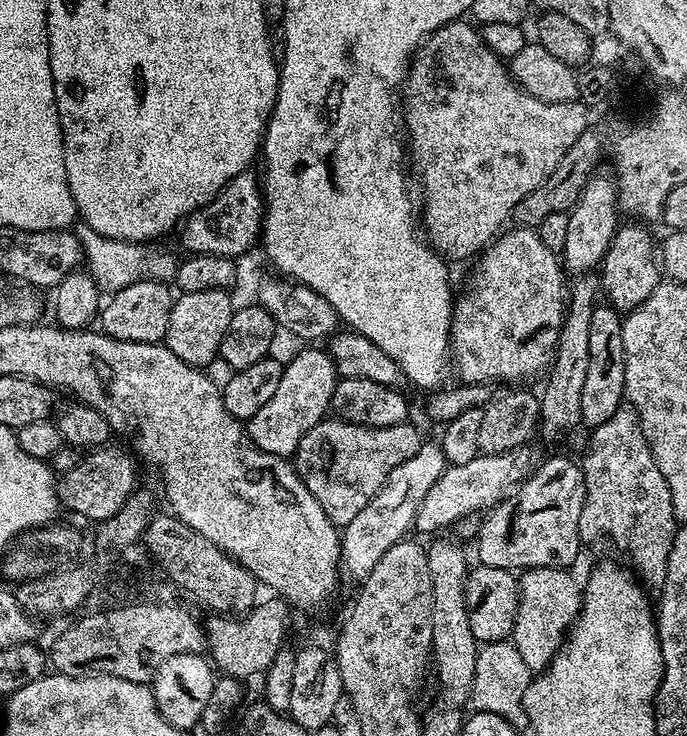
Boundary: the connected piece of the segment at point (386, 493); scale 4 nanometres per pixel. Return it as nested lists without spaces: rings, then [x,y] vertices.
[[[424,442],[421,443],[418,454],[406,458],[402,466],[394,466],[394,470],[390,470],[386,482],[382,482],[374,498],[370,498],[370,502],[366,502],[366,506],[362,506],[358,514],[354,514],[350,523],[343,525],[340,537],[340,567],[345,577],[348,575],[355,582],[365,580],[370,570],[378,566],[378,558],[382,558],[382,554],[386,554],[390,546],[405,539],[413,531],[418,506],[422,506],[422,498],[430,494],[430,486],[438,482],[445,467],[444,452],[439,443]]]

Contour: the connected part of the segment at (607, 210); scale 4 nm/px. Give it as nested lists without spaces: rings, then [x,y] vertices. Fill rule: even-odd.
[[[593,174],[586,182],[582,194],[576,200],[576,205],[568,212],[570,223],[566,233],[566,246],[562,253],[562,268],[565,273],[571,274],[573,272],[573,277],[582,277],[594,270],[591,268],[599,269],[603,265],[604,255],[618,227],[616,216],[618,217],[618,201],[616,198],[615,179],[611,175],[600,176],[600,174]]]

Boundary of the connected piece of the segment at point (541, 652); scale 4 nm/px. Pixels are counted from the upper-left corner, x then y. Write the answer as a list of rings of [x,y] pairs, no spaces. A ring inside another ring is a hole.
[[[529,568],[519,573],[520,597],[510,641],[522,654],[522,659],[532,674],[547,669],[556,656],[556,651],[564,643],[569,628],[580,615],[582,584],[572,574],[566,568]]]

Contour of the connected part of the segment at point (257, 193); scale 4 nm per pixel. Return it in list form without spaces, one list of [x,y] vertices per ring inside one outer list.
[[[249,170],[238,174],[211,202],[188,215],[188,219],[183,221],[179,229],[180,240],[187,253],[205,252],[211,256],[237,258],[257,247],[262,236],[264,198],[261,181],[257,173],[256,176],[254,173],[255,171]]]

